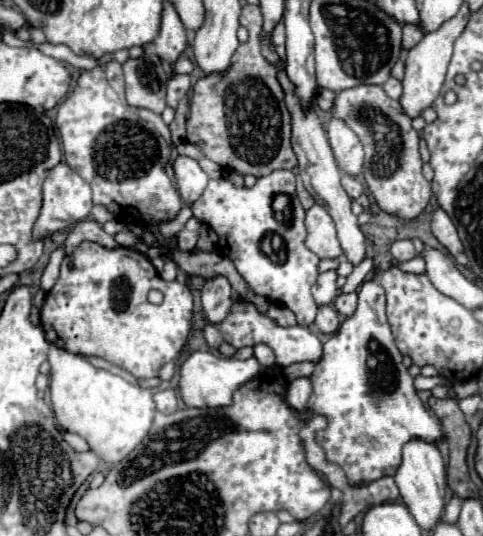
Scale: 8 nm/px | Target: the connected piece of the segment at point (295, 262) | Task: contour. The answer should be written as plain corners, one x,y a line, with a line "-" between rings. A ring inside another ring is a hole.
276,170
262,176
252,188
234,186
226,178
210,180
204,194
192,204
192,214
218,234
218,248
236,264
236,270
256,294
290,308
302,326
314,322
318,306
310,290
320,274
320,258
304,246
304,210
296,198
296,178
292,170
-
278,194
290,198
292,216
288,222
276,220
276,212
272,210
272,202

